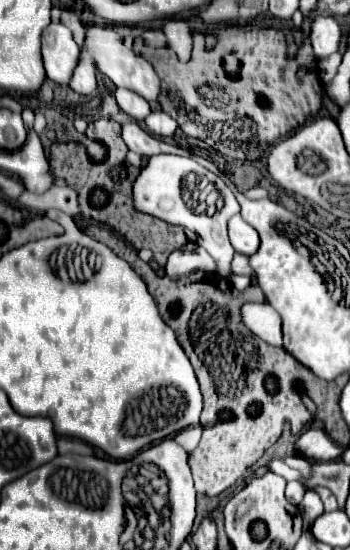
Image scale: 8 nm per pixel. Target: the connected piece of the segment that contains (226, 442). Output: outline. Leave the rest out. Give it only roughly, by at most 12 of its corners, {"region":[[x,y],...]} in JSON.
{"region":[[267,395],[257,417],[231,405],[231,421],[203,427],[189,455],[195,489],[231,487],[299,417],[301,397]]}

